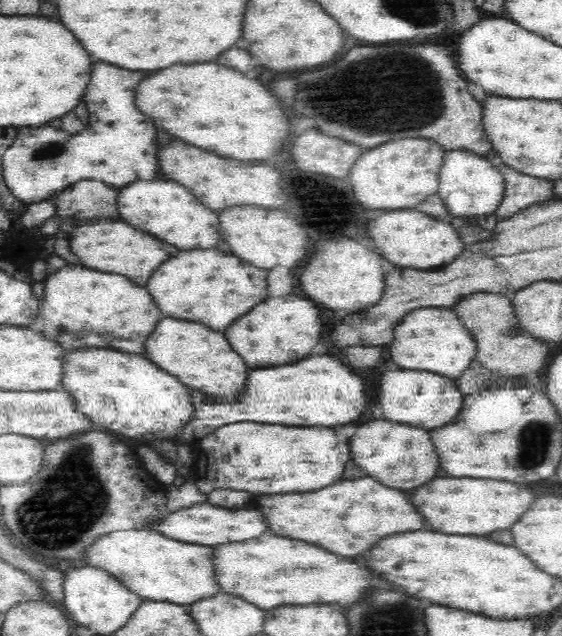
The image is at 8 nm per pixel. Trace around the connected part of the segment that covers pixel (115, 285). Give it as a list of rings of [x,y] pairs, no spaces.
[[[69,265],[48,275],[44,281],[43,337],[61,349],[105,347],[125,353],[141,354],[143,341],[155,327],[161,313],[145,287],[131,285],[123,275],[91,271],[87,267]]]

